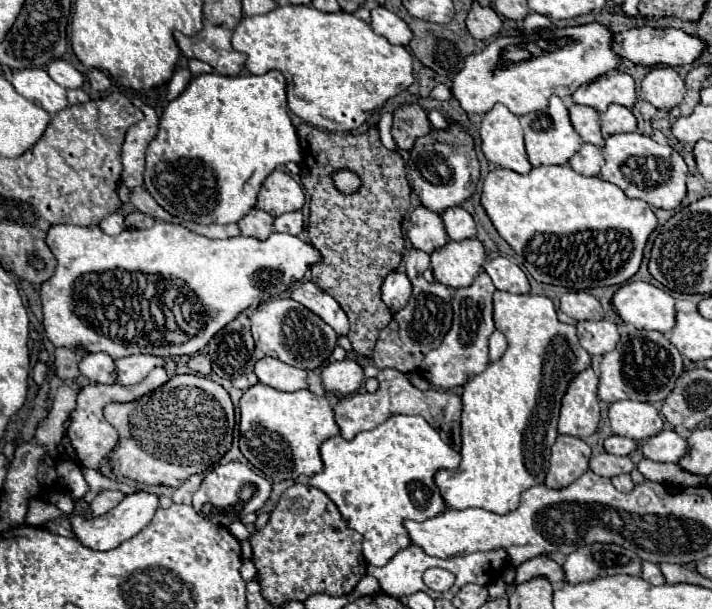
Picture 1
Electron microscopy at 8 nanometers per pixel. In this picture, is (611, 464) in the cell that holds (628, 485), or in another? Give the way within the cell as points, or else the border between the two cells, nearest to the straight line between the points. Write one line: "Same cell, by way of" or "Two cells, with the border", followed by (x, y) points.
Two cells, with the border (611, 478), (615, 477), (616, 475), (621, 475), (622, 473), (630, 474)

